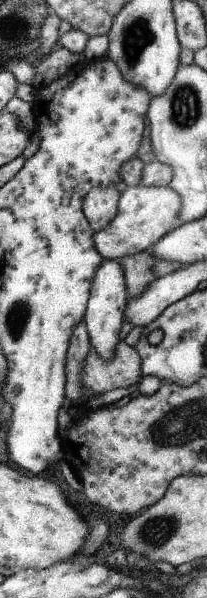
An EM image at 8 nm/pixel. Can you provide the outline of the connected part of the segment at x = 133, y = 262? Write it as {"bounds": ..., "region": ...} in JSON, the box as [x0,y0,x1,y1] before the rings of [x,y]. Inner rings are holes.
{"bounds":[121,251,162,298],"region":[[[149,251],[139,252],[137,255],[124,256],[121,259],[122,268],[125,269],[125,281],[129,287],[129,298],[146,296],[146,292],[153,286],[154,280],[162,278],[153,270],[158,260]]]}

